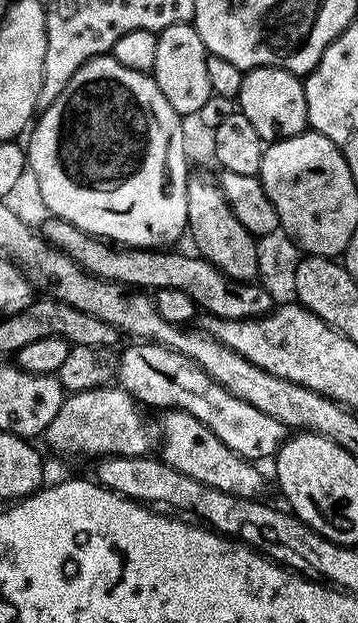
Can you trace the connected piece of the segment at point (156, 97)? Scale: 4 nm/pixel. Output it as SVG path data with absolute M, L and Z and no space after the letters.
M102 54L81 64L81 68L77 68L77 72L73 72L73 80L69 80L69 84L65 84L65 92L61 92L61 96L57 96L57 100L53 100L53 104L49 104L49 108L45 108L38 115L37 121L30 131L30 134L32 133L31 143L26 143L25 146L29 174L30 177L31 174L35 177L39 198L47 205L46 213L81 228L86 234L124 248L161 250L174 247L175 241L187 234L189 169L187 170L187 142L183 139L183 122L184 119L170 106L169 100L165 100L165 96L161 96L161 88L157 88L154 77L150 73L142 74L133 68L125 68L125 64L121 64L110 54Z

